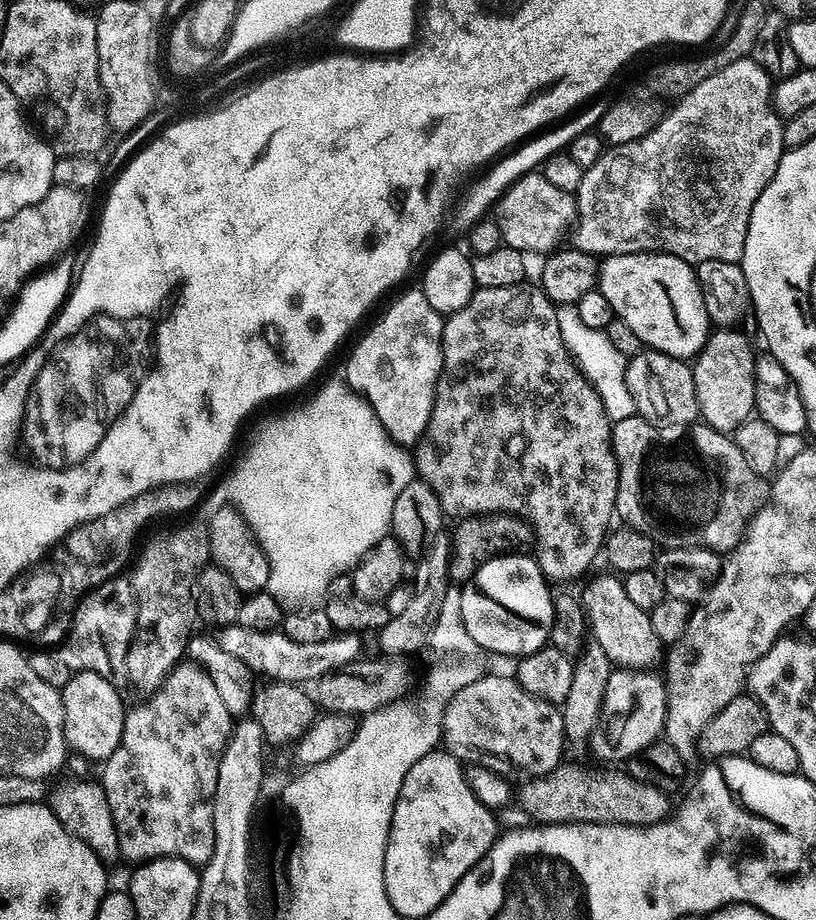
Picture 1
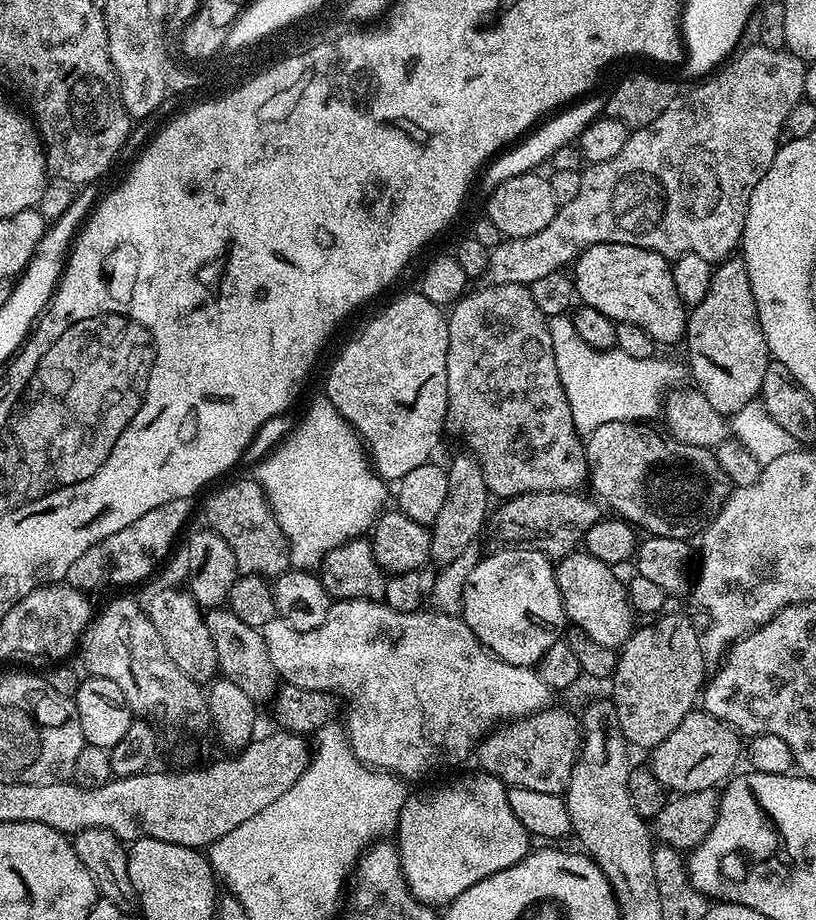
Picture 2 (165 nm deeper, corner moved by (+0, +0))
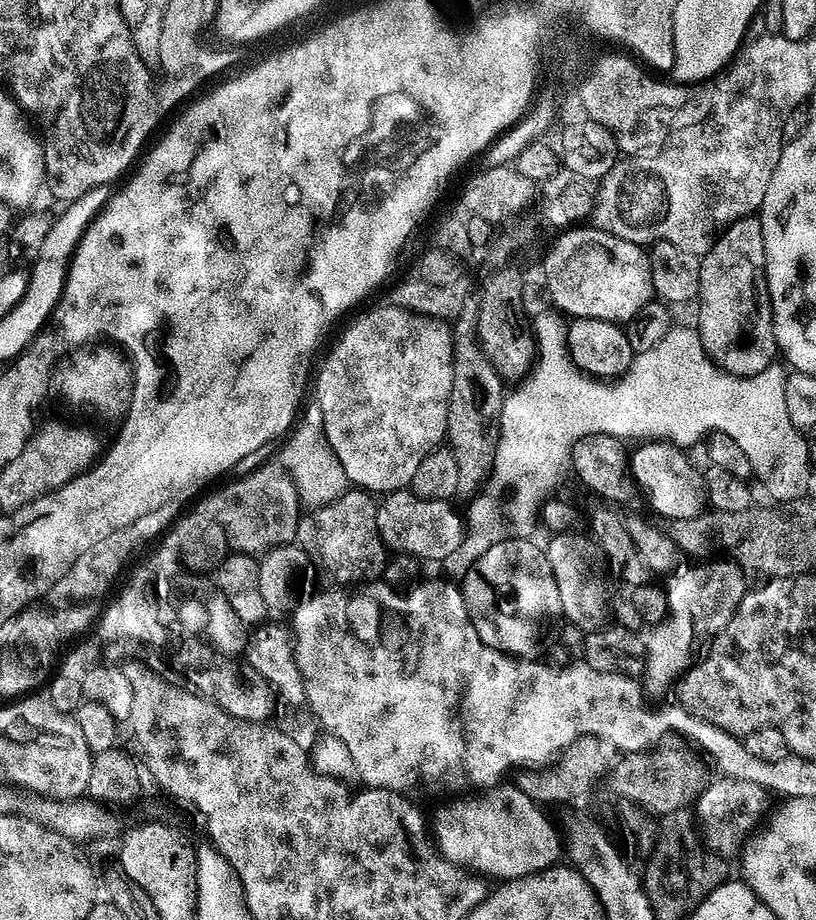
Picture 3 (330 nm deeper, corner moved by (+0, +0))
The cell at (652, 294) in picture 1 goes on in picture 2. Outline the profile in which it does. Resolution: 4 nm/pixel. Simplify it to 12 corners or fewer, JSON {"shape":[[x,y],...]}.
{"shape":[[642,246],[580,253],[583,307],[685,339],[689,309],[669,257]]}

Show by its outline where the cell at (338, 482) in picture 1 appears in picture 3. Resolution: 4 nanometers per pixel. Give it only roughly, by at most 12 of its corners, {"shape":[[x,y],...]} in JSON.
{"shape":[[309,403],[278,460],[301,505],[337,500],[349,482]]}

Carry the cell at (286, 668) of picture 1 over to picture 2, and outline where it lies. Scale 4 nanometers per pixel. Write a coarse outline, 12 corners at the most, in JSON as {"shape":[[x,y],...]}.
{"shape":[[336,600],[262,630],[284,684],[344,695],[405,782],[549,707],[459,615]]}

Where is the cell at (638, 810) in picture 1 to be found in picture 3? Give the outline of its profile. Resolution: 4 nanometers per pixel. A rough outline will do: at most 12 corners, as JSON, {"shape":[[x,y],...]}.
{"shape":[[716,778],[694,804],[705,845],[739,857],[770,794]]}

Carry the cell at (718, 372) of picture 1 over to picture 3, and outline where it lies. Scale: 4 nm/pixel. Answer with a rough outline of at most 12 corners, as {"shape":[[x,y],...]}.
{"shape":[[759,215],[700,257],[694,324],[716,367],[753,376],[778,349]]}

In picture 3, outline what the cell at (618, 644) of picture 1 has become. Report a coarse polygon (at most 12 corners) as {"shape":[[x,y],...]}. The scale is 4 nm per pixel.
{"shape":[[591,535],[546,544],[563,619],[586,634],[605,627],[604,553]]}

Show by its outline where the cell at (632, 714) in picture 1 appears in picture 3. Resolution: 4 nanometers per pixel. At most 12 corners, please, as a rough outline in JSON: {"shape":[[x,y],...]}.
{"shape":[[720,559],[684,566],[644,642],[649,689],[679,681],[750,590]]}

